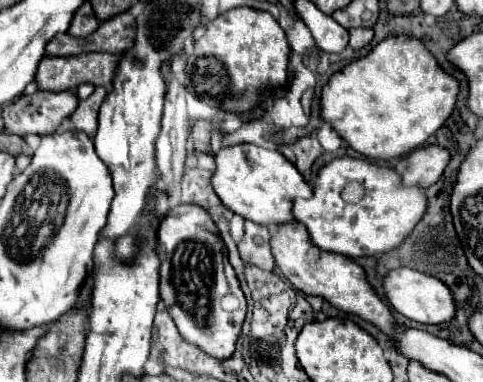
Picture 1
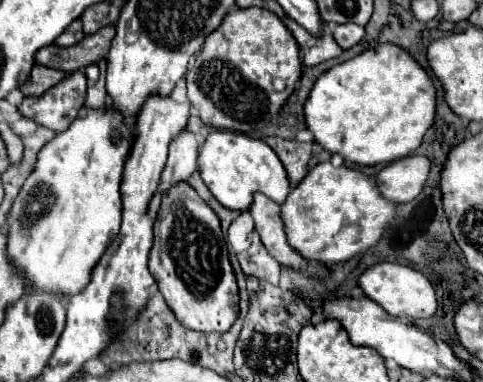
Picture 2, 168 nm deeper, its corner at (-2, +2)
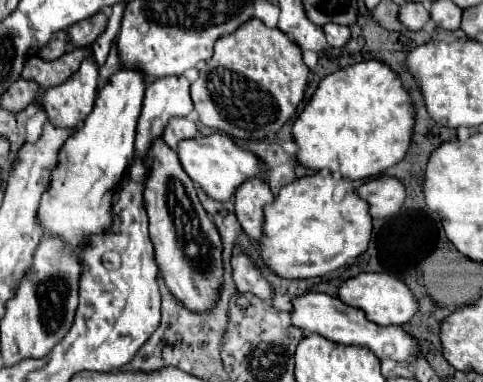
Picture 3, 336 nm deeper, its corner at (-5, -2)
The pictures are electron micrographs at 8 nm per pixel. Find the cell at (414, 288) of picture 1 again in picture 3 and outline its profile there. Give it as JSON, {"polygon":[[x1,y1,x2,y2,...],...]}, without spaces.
{"polygon":[[363,272,355,278,341,282,337,288,337,298,351,308,363,310,367,320,371,320,379,326,391,326,391,324,401,326,401,324,409,322,419,308,417,298,411,294,411,290,401,280,395,280,395,276,373,274,373,272]]}

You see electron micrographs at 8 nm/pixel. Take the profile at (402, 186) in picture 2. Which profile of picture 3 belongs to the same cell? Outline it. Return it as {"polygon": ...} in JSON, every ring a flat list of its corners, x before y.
{"polygon":[[375,178,369,180,365,184,361,184,355,194,363,200,367,200,369,204,369,214,371,218,387,218,393,216,395,212,399,212,403,200,405,200,405,192,403,192,403,184,397,178]]}

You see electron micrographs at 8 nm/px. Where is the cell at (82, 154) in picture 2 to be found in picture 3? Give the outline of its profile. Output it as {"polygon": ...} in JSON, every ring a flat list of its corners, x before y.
{"polygon":[[119,70,113,76,109,76,105,86,99,88,93,112,87,116,85,124,61,148,59,166,51,176,49,190,41,198,37,218,47,234,61,234,63,240,67,240,69,244,79,244,85,242,93,232,105,232,111,226,113,194,119,180,123,180,123,174,127,172,135,154,133,142,135,142,135,128,137,128,137,118,141,114,143,96,145,96,145,74,141,70,137,72]]}

